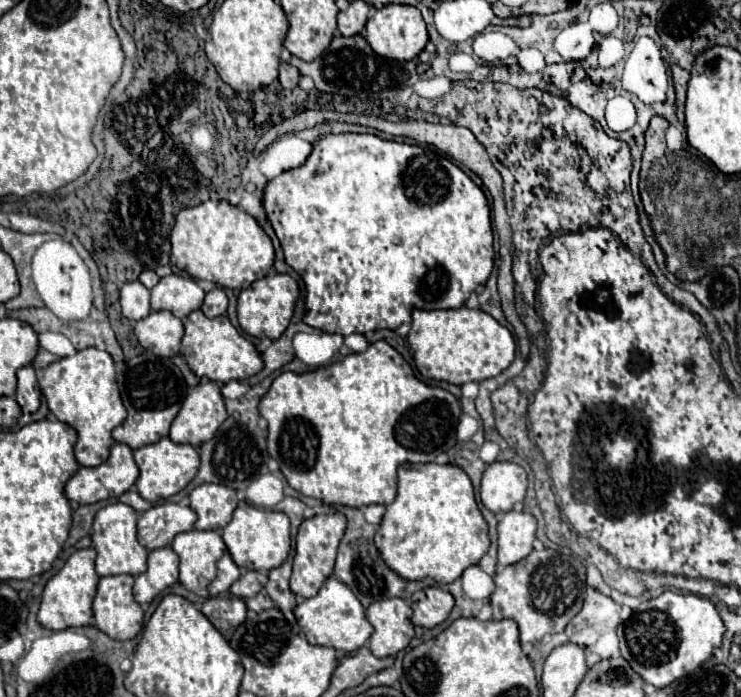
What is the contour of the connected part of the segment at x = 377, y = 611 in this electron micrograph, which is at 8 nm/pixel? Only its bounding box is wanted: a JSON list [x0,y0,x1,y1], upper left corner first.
[367,599,413,657]

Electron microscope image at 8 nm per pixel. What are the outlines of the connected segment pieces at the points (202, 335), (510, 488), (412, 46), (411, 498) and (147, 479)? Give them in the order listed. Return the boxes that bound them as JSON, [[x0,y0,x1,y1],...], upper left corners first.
[[181,311,263,383],[481,461,527,513],[365,5,429,61],[375,463,491,583],[133,437,199,503]]

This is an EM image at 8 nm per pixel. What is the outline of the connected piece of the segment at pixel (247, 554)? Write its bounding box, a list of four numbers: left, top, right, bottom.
[221,503,291,571]

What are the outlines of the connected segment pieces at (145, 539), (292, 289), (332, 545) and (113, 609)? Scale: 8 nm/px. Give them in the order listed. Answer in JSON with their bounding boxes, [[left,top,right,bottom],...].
[[137,501,197,551],[237,273,299,339],[291,513,347,597],[93,575,143,639]]

